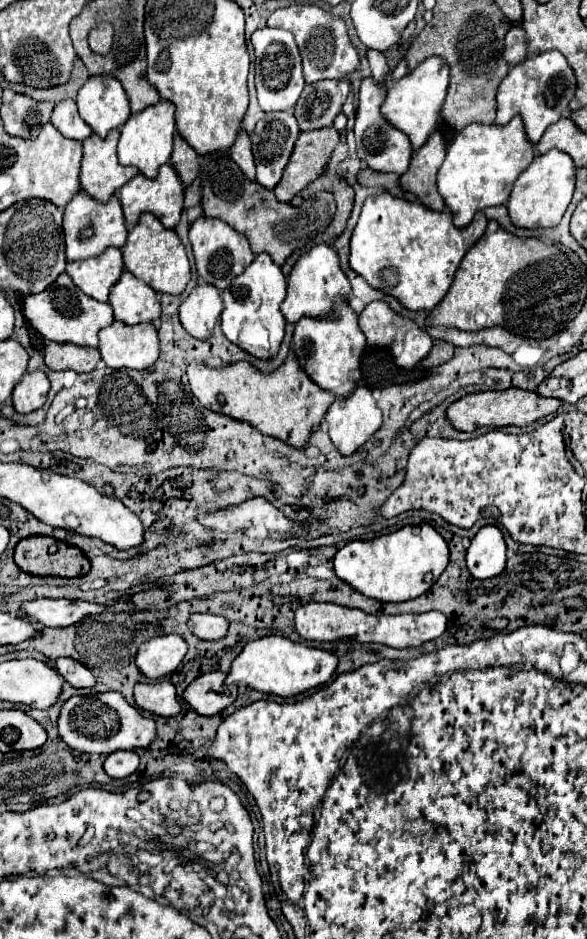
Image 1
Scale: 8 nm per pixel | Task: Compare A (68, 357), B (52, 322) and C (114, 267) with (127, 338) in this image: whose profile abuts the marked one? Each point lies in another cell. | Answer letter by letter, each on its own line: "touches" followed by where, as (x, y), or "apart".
A: touches (100, 353)
B: touches (101, 329)
C: apart

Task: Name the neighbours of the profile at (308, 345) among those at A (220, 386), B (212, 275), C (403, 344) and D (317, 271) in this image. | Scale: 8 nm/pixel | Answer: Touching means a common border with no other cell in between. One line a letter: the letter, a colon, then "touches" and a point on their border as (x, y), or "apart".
A: touches (310, 377)
B: apart
C: touches (362, 332)
D: touches (322, 318)

